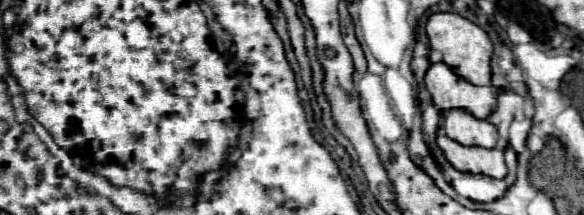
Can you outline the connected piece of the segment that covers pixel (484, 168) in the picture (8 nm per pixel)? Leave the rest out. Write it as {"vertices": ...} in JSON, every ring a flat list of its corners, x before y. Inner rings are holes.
{"vertices":[[438,135,438,147,444,151,446,159,452,163,454,169,464,173,482,173,494,179,504,179,508,169,504,163,504,151,494,149,482,149,482,147,466,147,450,139,448,135]]}

